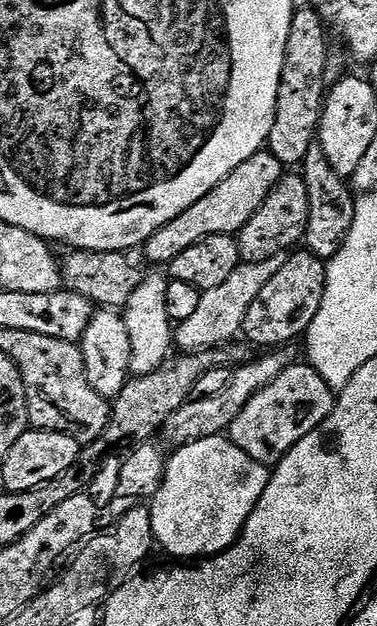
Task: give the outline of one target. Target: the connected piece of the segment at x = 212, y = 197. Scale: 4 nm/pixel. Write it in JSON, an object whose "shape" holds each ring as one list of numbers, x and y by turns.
{"shape":[[266,148,249,156,249,160,245,160,245,164,237,164,237,168,233,168,233,172,229,172,229,176,221,180,221,184,205,192,205,196,201,196,197,204,189,204,189,208,185,208,181,216,173,216,169,224,157,228,157,232,147,238,145,251,147,250,148,260,170,264,177,256,181,256,181,252,185,252,185,248,193,248,193,244,197,244,197,240,205,236,238,235,239,230,249,224,257,208,265,204,269,192,273,192,284,173,285,168,277,160,277,156,273,156]]}

